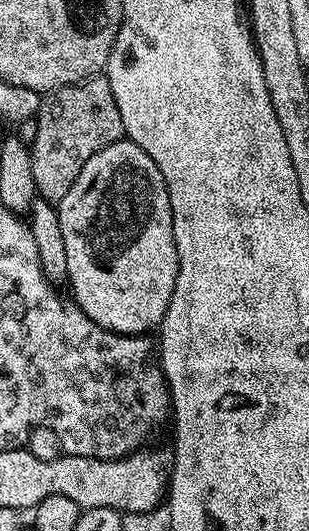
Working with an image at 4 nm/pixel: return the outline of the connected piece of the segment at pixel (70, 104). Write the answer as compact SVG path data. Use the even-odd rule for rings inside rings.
M105 74L95 75L93 79L85 79L83 83L73 83L67 87L58 87L49 92L46 99L38 107L36 114L36 141L29 144L32 161L32 177L36 181L37 198L46 199L57 205L72 189L76 177L80 177L80 169L101 149L123 138L124 132L120 121L120 109L116 109L116 97L112 97L112 85Z

